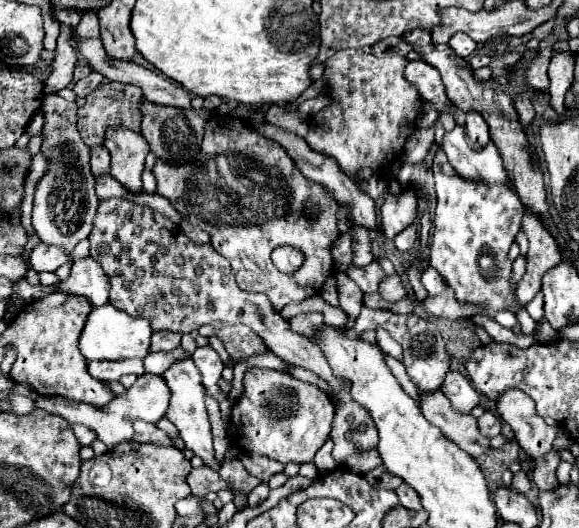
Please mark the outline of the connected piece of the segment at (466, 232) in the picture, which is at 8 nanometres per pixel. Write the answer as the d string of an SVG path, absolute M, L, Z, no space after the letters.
M441 148L433 160L433 174L437 188L437 208L429 264L443 276L447 286L455 290L459 302L475 304L491 318L501 310L519 308L519 302L513 300L513 290L509 288L513 262L507 258L507 248L515 242L521 216L525 212L517 194L499 182L487 184L457 176Z

